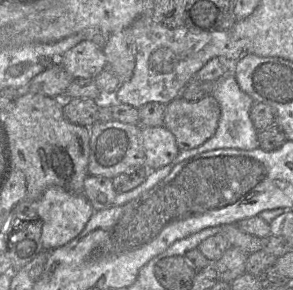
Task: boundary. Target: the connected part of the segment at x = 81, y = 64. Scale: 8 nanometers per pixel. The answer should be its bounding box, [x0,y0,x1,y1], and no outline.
[58,40,107,79]

